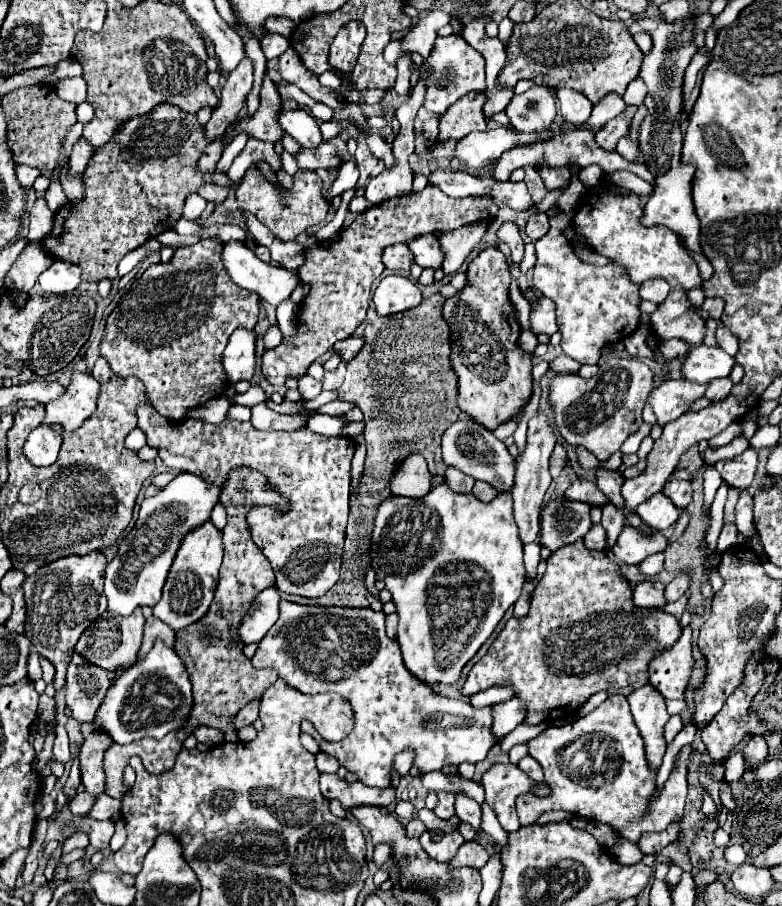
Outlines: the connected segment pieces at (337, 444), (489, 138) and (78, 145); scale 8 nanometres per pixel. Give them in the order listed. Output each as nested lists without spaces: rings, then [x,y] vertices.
[[[141,403],[137,407],[137,427],[147,435],[147,445],[157,449],[167,467],[195,473],[211,485],[221,487],[229,471],[237,465],[265,473],[273,489],[279,489],[279,493],[285,493],[285,497],[293,501],[289,513],[277,513],[277,509],[259,505],[251,509],[247,517],[253,541],[275,571],[277,589],[289,595],[315,599],[335,585],[339,579],[349,515],[349,471],[355,451],[355,441],[351,437],[325,437],[305,427],[291,433],[263,433],[251,423],[231,419],[219,425],[199,419],[169,421],[159,415],[151,403]]]
[[[499,125],[491,131],[477,131],[469,133],[457,143],[455,159],[465,167],[471,169],[487,169],[499,161],[499,157],[519,145],[533,145],[539,141],[549,141],[553,133],[547,135],[531,135],[531,137],[517,137],[517,131],[507,125]]]
[[[79,137],[73,143],[73,151],[69,155],[69,173],[83,173],[83,169],[89,165],[95,151],[97,149],[93,145],[89,145],[83,137]]]

